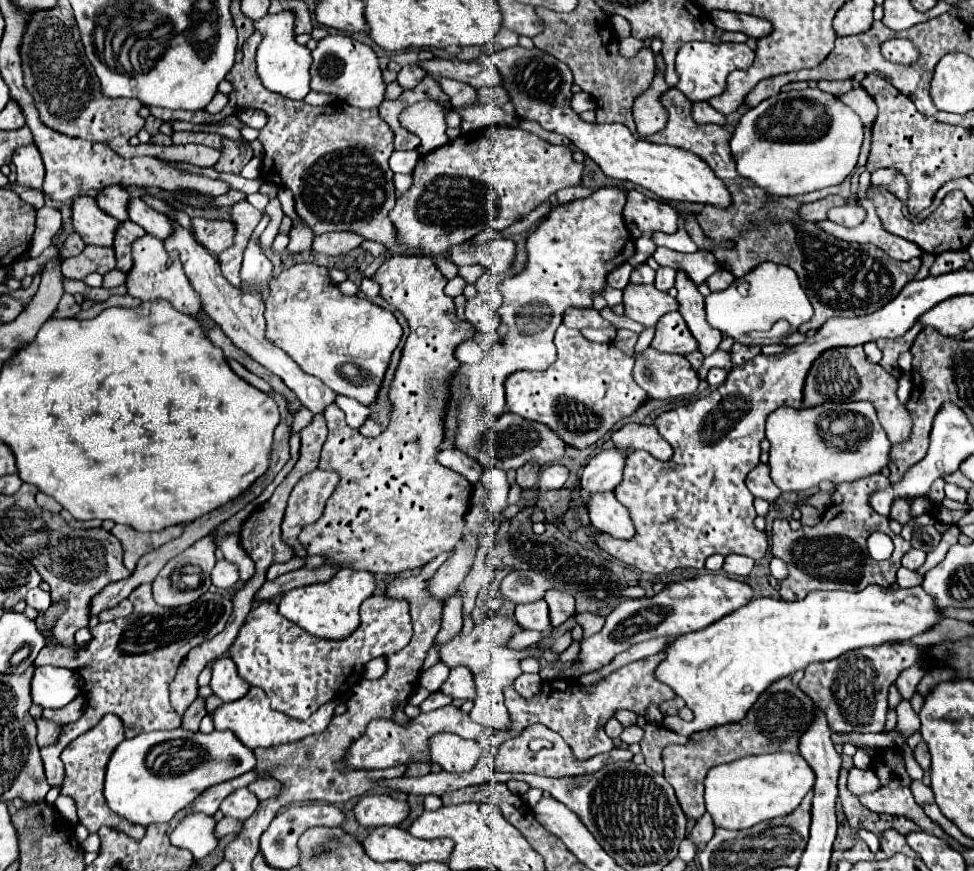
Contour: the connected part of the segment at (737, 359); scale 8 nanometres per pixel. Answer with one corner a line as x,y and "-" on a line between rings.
734,344
734,346
730,348
730,354
732,354
734,364
740,366
740,364
752,360
754,356
758,356
758,354
760,354
760,348
744,348
742,344

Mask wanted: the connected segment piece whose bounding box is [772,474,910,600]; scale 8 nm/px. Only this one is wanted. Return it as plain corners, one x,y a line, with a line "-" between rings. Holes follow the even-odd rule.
884,474
870,476
868,480
858,480
856,484
838,484
842,494
840,504
832,504
830,512
816,526
802,526
800,530
790,530
788,520
774,520
772,528
772,556
780,558
788,566
788,578
780,582
780,596
784,600
802,600
812,590
864,590
868,584
878,584
888,588
896,580
896,570
900,568
900,558
910,550
910,542
894,534
888,528
888,518
876,514
870,508
870,494
890,486
-
882,530
894,542
894,552
890,560
876,562
868,556
866,538

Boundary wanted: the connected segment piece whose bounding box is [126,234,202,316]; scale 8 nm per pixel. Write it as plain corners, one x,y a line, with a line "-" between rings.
152,234
136,238
132,242
132,260
134,266
126,274
126,290
130,296
136,296
140,300
168,300
176,310
190,316
196,316
202,310
200,298
196,296
196,292
192,292
192,286
184,276
178,252
168,252
160,238

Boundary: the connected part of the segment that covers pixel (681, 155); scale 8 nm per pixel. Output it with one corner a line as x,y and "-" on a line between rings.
512,46
512,48
506,48
506,50
494,52
490,56
490,62
500,70
502,86
508,92
510,102
514,104
516,114
520,118
534,120
544,130
550,130
550,132
556,132
556,134
562,134
562,136
570,138
574,142
574,146
578,150
582,150
588,158
592,158
608,178
628,180
636,186
642,186
642,188
654,192
656,196
660,196
664,200
704,202
704,204
714,204
714,206
728,206
730,204
730,192
726,190
724,182
718,180
716,174
710,170
710,166
702,158
694,156
694,152
688,152
688,150
682,150
682,148
676,148
676,146
652,144
652,142
646,142
642,138
634,138
634,134
624,124
588,124
588,122
584,122
570,106
570,100
572,100
572,90
570,88
574,84
572,70
564,62
560,62
556,56
550,56
548,52
544,52
540,48
530,48
528,50
528,48
522,48
522,46

